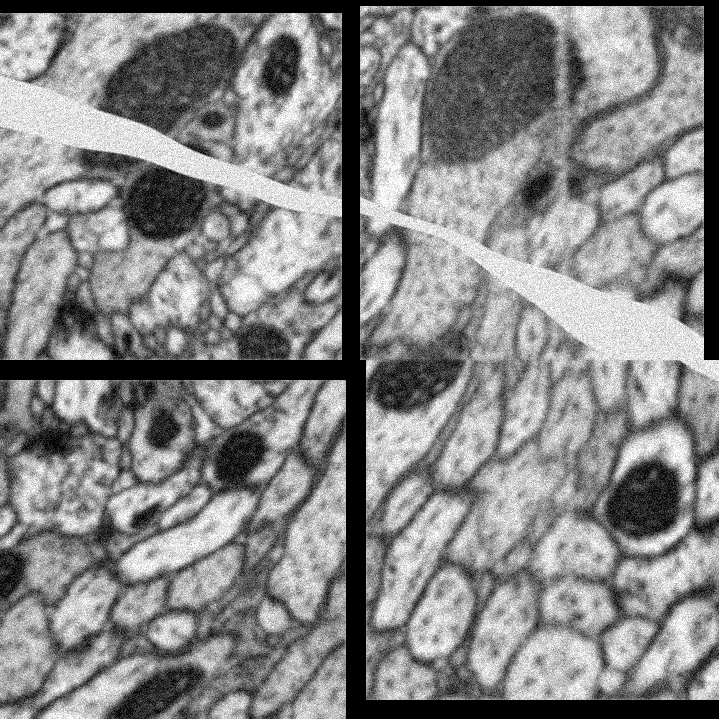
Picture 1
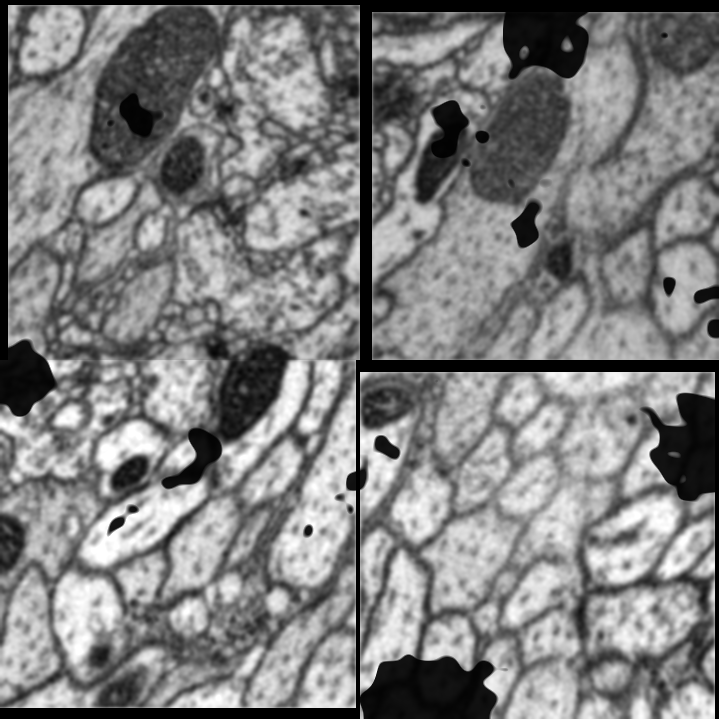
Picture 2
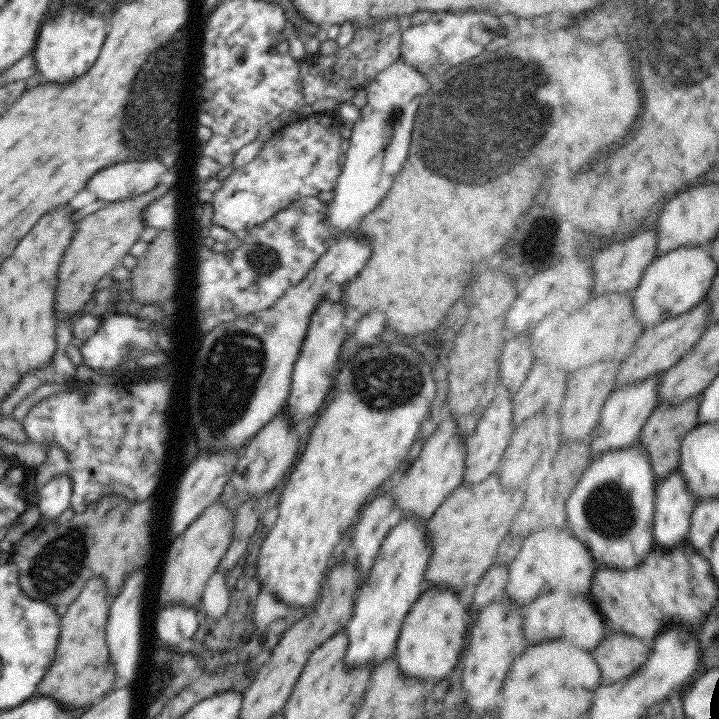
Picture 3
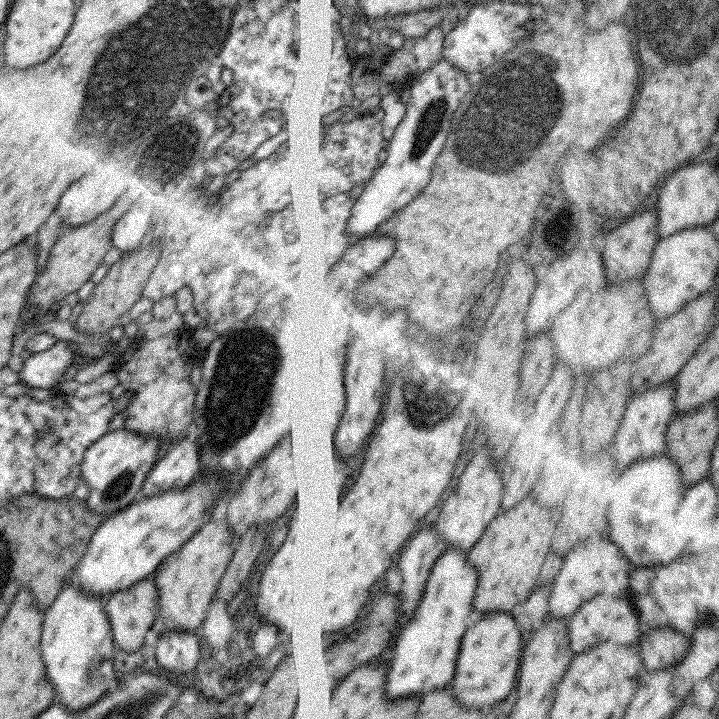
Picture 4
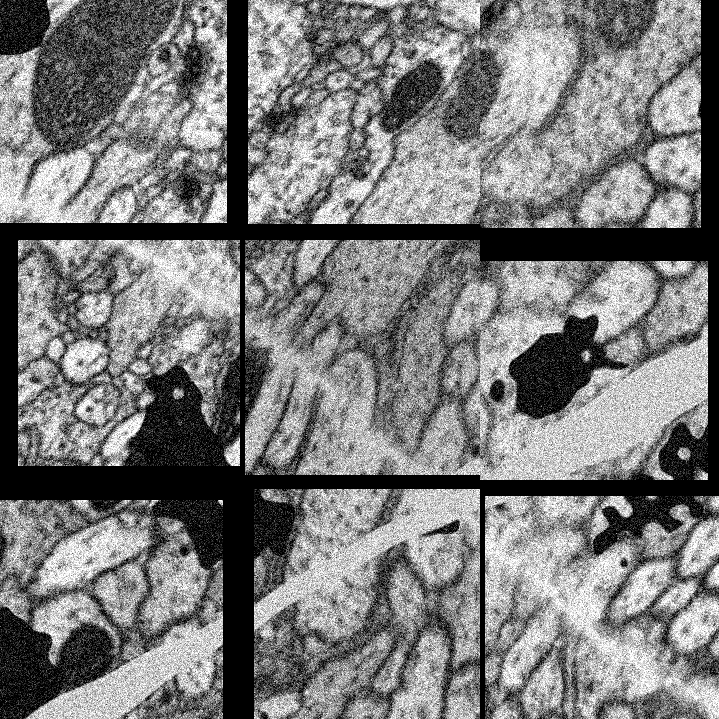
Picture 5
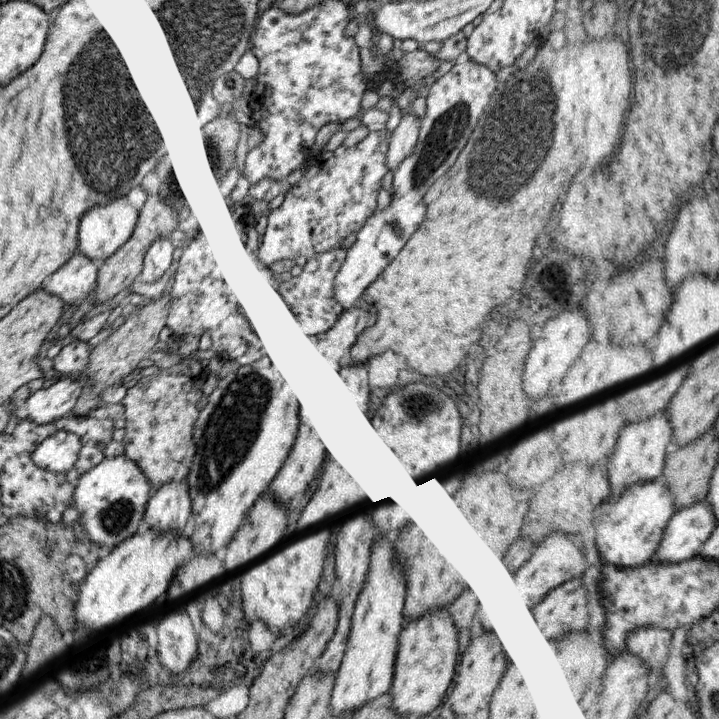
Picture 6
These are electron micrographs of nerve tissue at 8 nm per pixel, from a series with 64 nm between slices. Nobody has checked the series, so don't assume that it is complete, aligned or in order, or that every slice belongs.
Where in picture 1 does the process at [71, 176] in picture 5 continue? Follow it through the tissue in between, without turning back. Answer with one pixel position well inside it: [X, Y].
[77, 197]

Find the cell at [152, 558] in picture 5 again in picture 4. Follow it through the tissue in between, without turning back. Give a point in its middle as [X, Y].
[184, 586]

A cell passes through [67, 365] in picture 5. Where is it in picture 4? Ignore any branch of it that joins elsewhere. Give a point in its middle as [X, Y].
[41, 370]

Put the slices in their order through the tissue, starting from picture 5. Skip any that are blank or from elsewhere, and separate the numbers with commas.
5, 6, 2, 4, 3, 1

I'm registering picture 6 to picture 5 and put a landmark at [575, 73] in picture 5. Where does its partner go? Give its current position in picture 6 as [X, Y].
[625, 101]

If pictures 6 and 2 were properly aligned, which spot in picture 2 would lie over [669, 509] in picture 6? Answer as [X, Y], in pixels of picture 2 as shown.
[666, 529]

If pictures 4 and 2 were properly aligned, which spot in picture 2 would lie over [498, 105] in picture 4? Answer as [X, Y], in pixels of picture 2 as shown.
[514, 126]

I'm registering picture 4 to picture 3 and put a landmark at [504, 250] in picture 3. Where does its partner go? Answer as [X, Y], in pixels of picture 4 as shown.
[530, 230]

